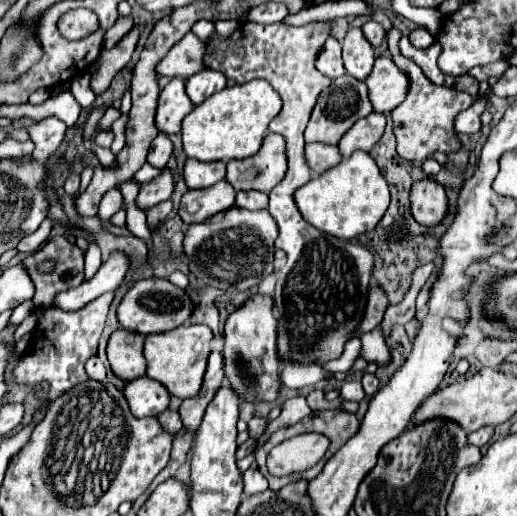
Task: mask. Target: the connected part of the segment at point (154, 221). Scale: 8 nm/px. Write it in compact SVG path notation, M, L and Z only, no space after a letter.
M162 201L150 209L146 209L146 225L148 229L154 229L160 221L164 221L168 217L168 213L172 211L172 201Z

